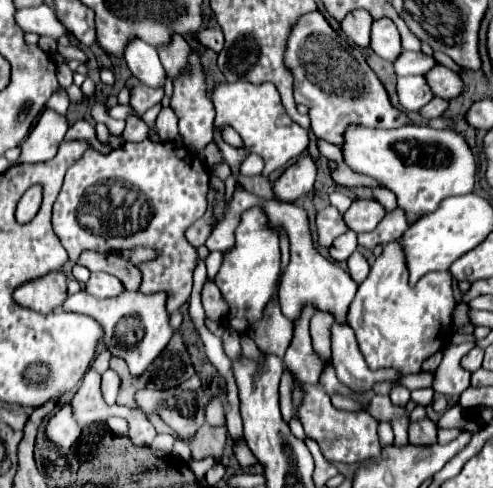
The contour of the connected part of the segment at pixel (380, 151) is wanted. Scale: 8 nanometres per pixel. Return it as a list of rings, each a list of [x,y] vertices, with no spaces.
[[[348,125],[342,141],[344,163],[362,175],[370,175],[396,197],[398,205],[416,221],[422,213],[432,213],[446,197],[470,193],[474,187],[476,161],[464,137],[454,131],[438,131],[428,125],[402,125],[396,129],[370,129]]]

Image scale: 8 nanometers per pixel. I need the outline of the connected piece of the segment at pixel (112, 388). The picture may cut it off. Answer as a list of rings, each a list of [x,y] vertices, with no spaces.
[[[108,369],[102,373],[102,397],[108,405],[114,405],[116,403],[116,393],[118,393],[118,385],[120,385],[120,379],[118,375]]]

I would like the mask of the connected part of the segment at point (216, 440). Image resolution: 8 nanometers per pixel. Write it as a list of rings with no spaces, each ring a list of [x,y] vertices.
[[[202,427],[196,437],[192,439],[192,457],[194,459],[204,459],[204,457],[214,457],[218,463],[222,459],[222,451],[226,445],[226,427]]]

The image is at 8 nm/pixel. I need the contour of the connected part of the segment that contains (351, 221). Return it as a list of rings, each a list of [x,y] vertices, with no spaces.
[[[358,199],[344,213],[348,227],[356,233],[374,231],[384,215],[386,215],[386,209],[376,199]]]

